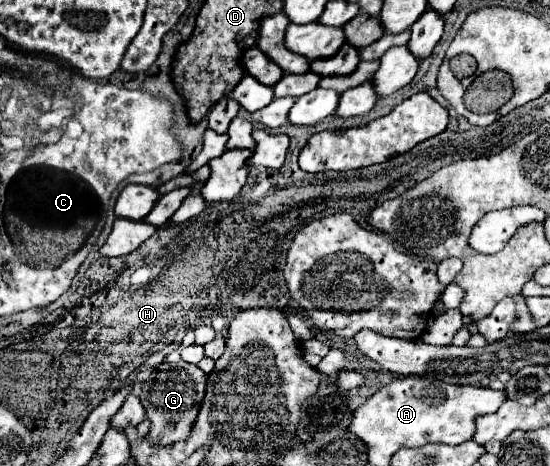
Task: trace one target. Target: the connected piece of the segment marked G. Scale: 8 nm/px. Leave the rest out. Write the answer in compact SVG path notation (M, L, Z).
M179 361L179 363L161 363L157 365L149 379L141 387L141 405L145 407L151 429L147 433L147 439L151 439L153 445L173 445L175 441L185 441L195 425L195 417L199 415L199 405L205 397L207 387L207 375L191 363Z

